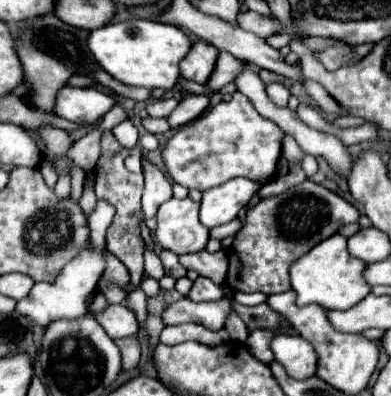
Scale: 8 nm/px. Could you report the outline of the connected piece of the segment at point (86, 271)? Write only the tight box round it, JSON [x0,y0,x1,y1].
[16,201,114,327]

